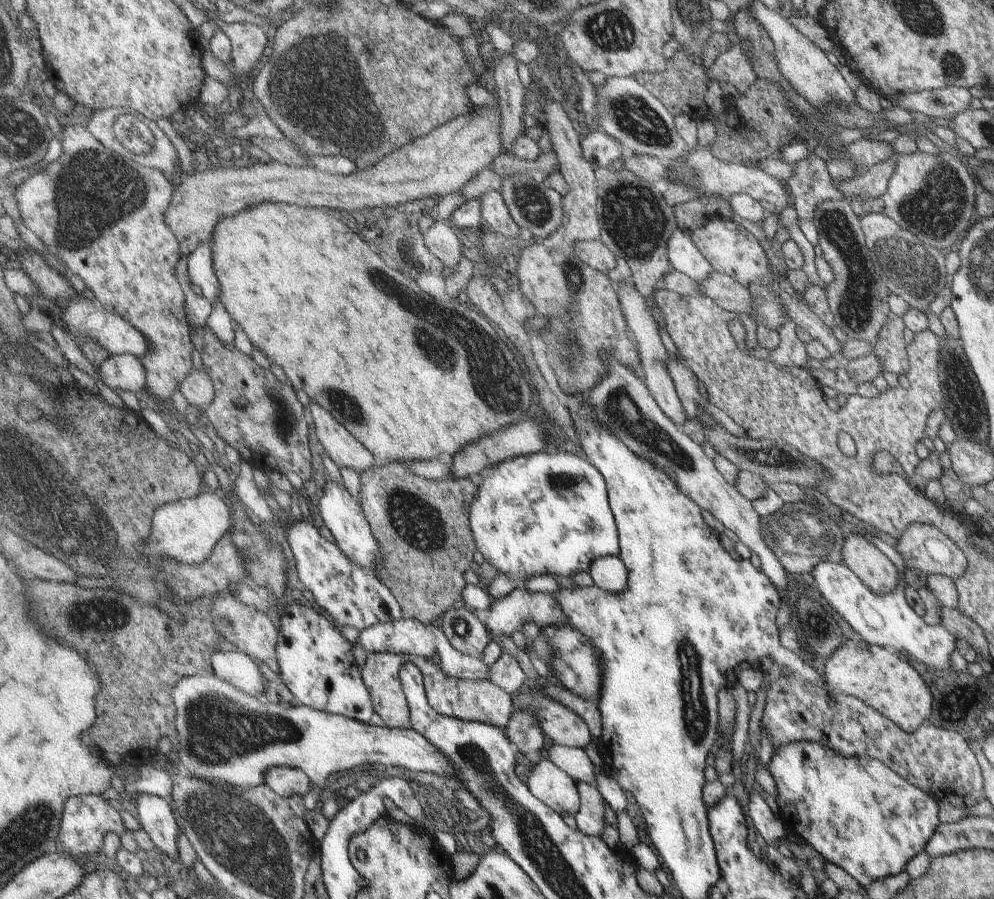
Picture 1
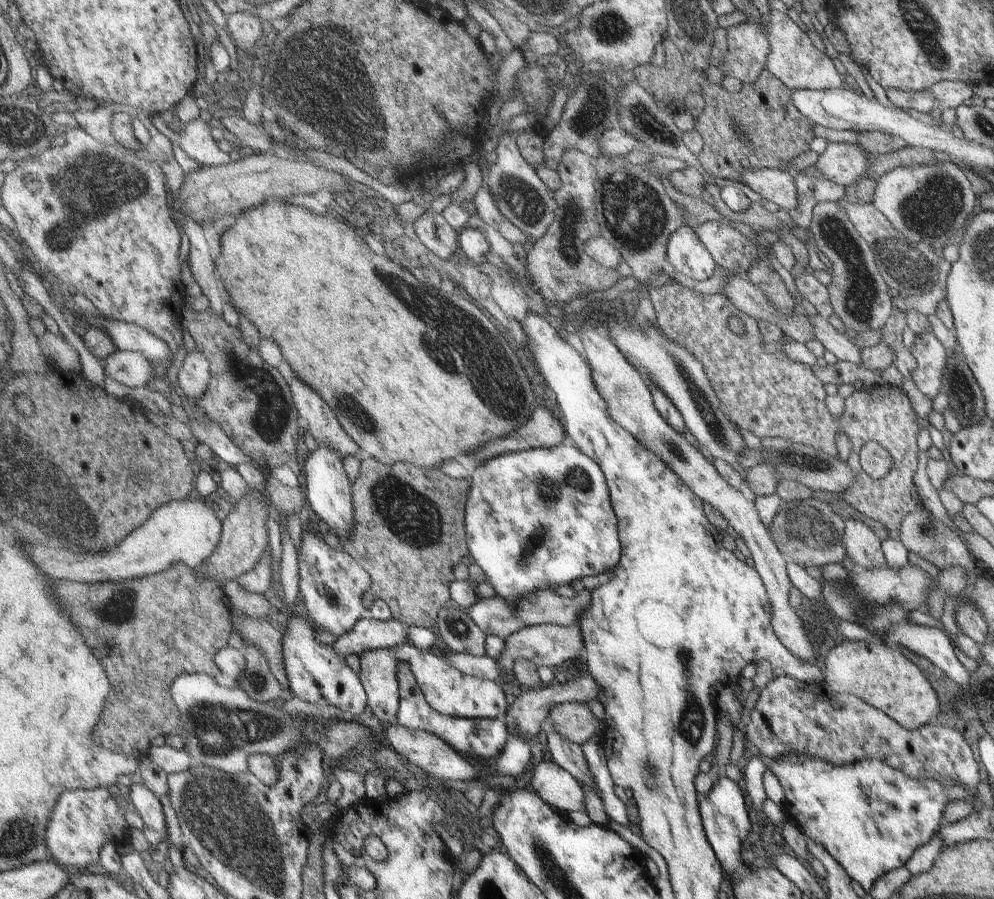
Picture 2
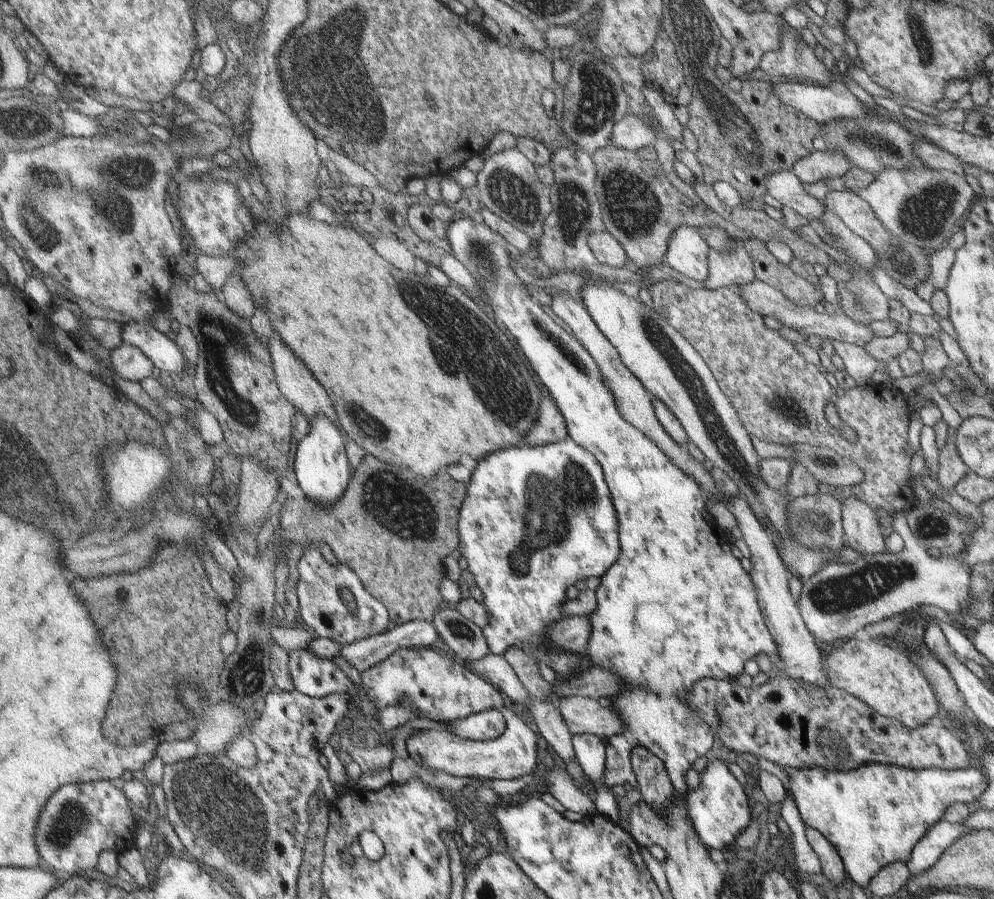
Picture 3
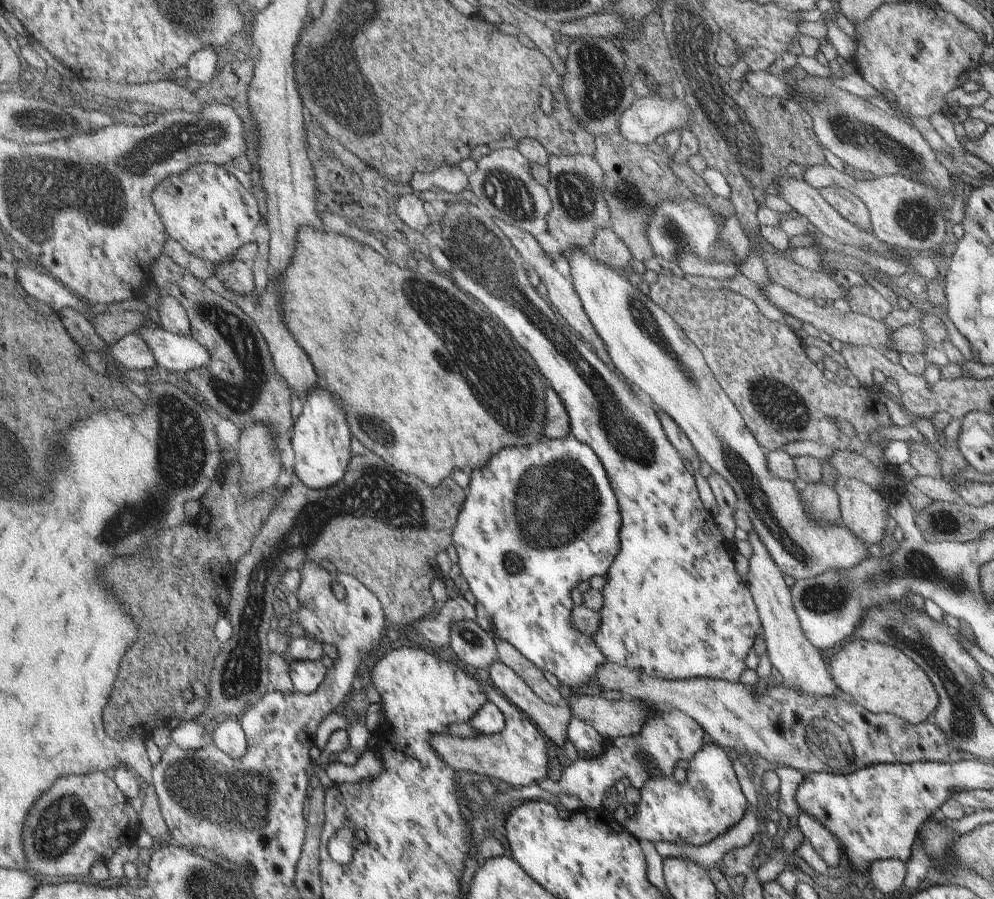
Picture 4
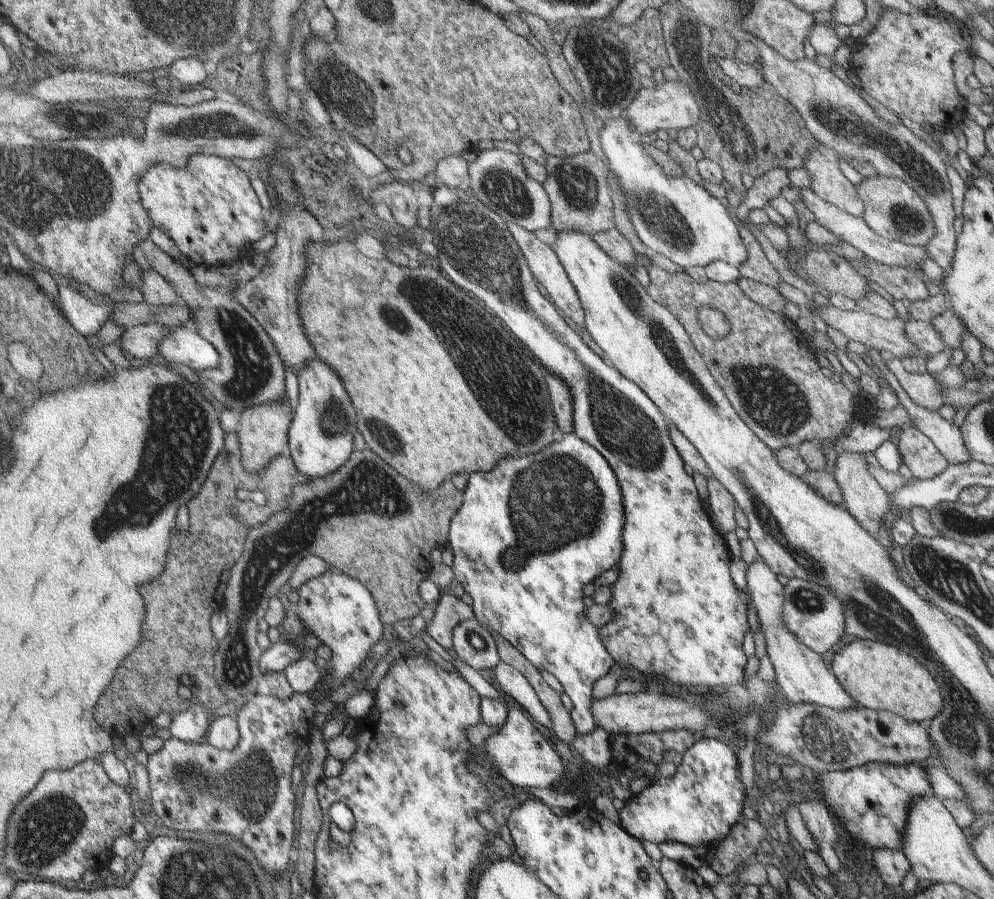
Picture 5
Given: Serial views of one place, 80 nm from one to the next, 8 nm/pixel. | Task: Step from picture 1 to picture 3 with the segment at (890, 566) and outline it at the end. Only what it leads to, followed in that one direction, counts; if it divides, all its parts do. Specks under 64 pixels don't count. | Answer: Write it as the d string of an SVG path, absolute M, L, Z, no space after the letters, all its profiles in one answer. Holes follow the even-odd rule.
M852 490L844 491L846 504L841 507L846 544L862 555L882 555L885 538L878 527L878 514L864 500L852 497Z

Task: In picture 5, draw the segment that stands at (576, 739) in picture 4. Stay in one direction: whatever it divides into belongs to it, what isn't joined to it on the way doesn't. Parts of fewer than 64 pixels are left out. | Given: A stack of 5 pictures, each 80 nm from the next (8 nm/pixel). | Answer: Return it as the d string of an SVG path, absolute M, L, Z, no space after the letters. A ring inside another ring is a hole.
M575 432L562 433L560 439L556 439L552 445L546 446L540 454L530 454L530 456L508 456L504 458L496 470L492 472L478 472L472 474L469 478L469 487L467 502L464 502L464 508L456 516L456 521L452 522L452 542L449 542L449 548L453 551L453 565L451 567L454 578L457 579L464 588L464 591L473 599L474 614L480 624L493 632L500 632L508 642L512 642L526 658L534 662L542 672L556 676L556 679L562 684L562 691L566 692L574 708L571 716L576 728L576 734L588 734L594 732L598 724L592 712L593 704L593 685L606 676L614 667L615 660L612 654L608 652L604 644L603 636L600 635L600 628L592 626L586 620L584 614L584 604L582 604L582 586L586 586L596 580L596 576L602 572L618 566L622 552L624 552L623 530L625 524L624 502L622 502L622 490L618 484L618 478L606 458L592 448L591 444L584 442Z

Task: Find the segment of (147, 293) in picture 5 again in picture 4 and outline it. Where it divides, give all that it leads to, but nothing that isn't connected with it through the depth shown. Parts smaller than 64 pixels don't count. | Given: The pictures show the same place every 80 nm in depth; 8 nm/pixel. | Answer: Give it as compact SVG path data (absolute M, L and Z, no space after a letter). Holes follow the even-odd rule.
M160 290L159 293L158 316L160 316L162 326L171 332L180 334L180 336L192 336L190 316L188 316L184 304L178 298L166 294L164 290Z

